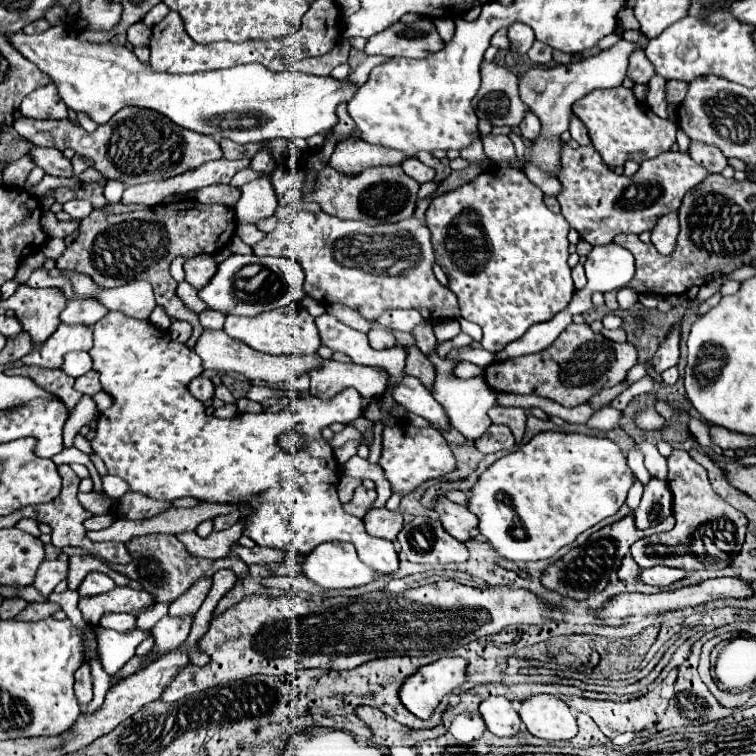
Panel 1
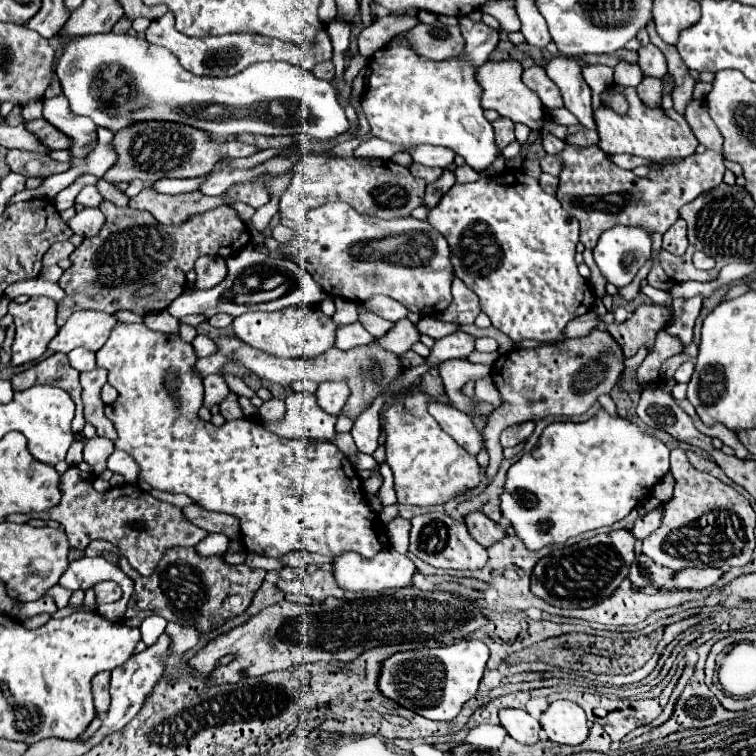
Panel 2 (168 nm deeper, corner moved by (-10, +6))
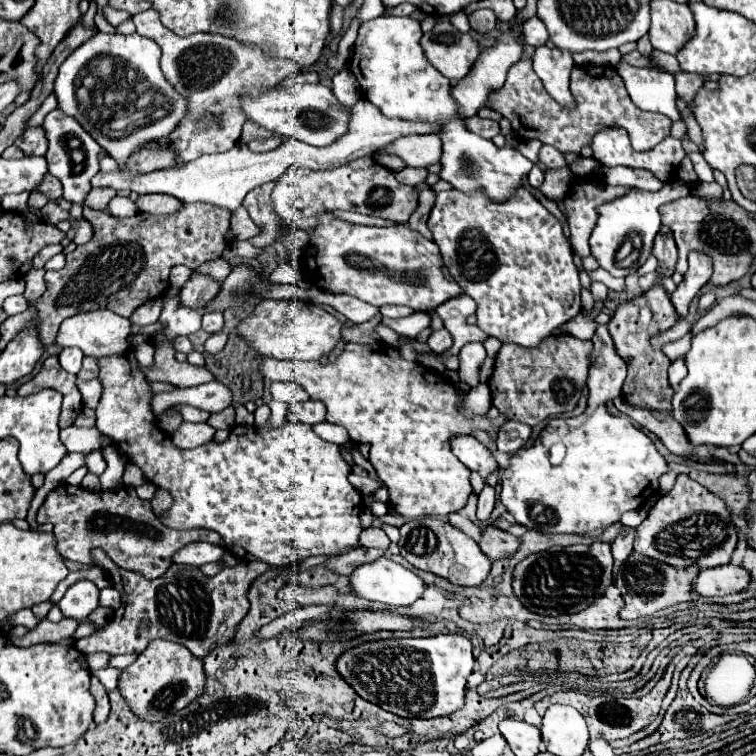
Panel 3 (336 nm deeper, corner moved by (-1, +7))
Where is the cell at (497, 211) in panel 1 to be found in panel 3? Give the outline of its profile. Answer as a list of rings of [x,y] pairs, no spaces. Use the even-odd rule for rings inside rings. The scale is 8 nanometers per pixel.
[[[449,189],[449,191],[443,191],[443,193],[437,193],[435,197],[435,207],[429,215],[429,221],[427,221],[431,233],[433,233],[433,241],[439,245],[441,249],[441,257],[443,257],[443,263],[445,267],[449,269],[451,277],[459,283],[459,287],[471,297],[475,299],[475,303],[479,305],[477,309],[477,325],[491,337],[497,337],[501,343],[515,343],[515,345],[521,345],[521,347],[535,347],[539,345],[543,339],[551,337],[551,331],[561,327],[563,323],[567,323],[569,319],[573,319],[575,315],[581,313],[581,283],[579,283],[579,273],[577,273],[577,267],[573,263],[573,253],[571,253],[571,247],[569,247],[569,241],[565,237],[565,231],[563,231],[563,223],[553,217],[527,189],[519,189],[519,193],[515,195],[515,201],[507,201],[503,205],[495,205],[491,201],[487,201],[485,197],[481,197],[481,193],[473,193],[473,195],[465,195],[465,193],[459,193],[457,189]]]

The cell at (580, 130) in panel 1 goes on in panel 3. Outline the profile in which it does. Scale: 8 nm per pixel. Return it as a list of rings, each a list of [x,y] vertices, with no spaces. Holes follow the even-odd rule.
[[[545,45],[535,49],[533,69],[543,81],[545,89],[553,99],[557,99],[563,107],[573,105],[573,97],[569,93],[569,73],[573,69],[573,57],[563,49],[549,49]]]

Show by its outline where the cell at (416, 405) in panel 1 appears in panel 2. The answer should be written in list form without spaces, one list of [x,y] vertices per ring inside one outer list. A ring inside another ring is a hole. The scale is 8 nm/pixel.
[[[428,402],[428,412],[436,418],[436,422],[472,456],[476,456],[482,448],[482,438],[476,432],[472,420],[468,414],[458,410],[452,404],[442,404],[442,402]]]

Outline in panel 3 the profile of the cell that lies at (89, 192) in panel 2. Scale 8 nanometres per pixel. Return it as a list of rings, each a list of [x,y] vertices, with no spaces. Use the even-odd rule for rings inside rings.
[[[61,109],[51,111],[45,117],[43,129],[47,133],[47,141],[49,141],[49,149],[45,153],[47,165],[49,165],[49,173],[55,175],[61,185],[63,185],[63,197],[71,203],[83,203],[83,199],[87,197],[89,189],[91,189],[91,177],[95,173],[99,173],[99,157],[101,157],[101,149],[97,145],[97,141],[87,135],[81,125],[73,119],[67,117]]]

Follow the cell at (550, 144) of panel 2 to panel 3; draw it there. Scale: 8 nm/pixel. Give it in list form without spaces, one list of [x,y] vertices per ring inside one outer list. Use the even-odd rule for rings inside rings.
[[[543,145],[541,153],[539,153],[539,161],[545,169],[561,169],[567,165],[563,153],[559,153],[557,149],[553,149],[551,145]]]

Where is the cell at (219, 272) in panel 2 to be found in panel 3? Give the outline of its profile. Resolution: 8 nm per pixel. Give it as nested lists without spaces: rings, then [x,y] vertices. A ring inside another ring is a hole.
[[[193,273],[189,283],[181,289],[179,301],[181,301],[181,305],[185,305],[189,309],[203,309],[207,303],[211,303],[215,299],[219,289],[221,289],[221,285],[217,281],[213,281],[211,277]]]

